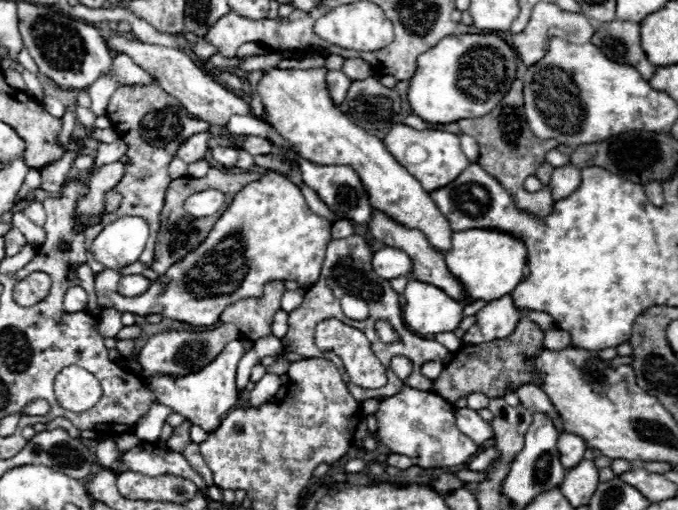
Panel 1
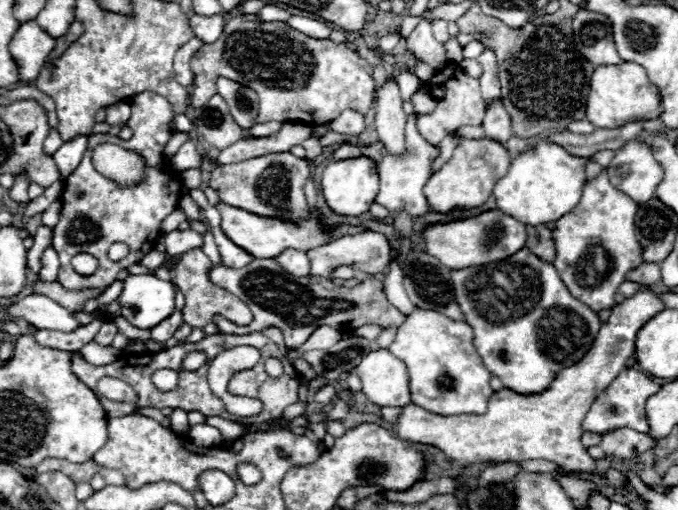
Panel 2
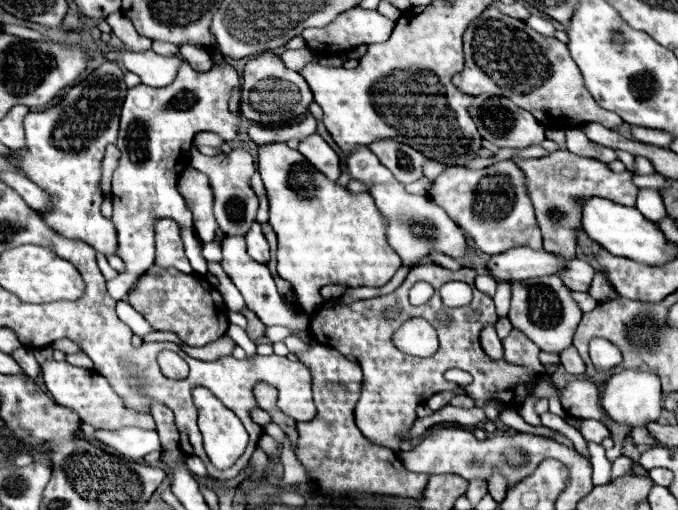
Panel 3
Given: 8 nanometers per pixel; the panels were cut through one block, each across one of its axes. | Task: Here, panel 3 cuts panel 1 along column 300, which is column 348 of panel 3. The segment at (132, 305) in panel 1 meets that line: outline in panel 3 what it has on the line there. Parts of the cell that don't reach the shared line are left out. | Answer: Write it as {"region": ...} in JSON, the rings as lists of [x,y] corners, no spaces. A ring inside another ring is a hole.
{"region":[[[286,144],[258,146],[258,172],[268,190],[270,200],[270,226],[278,234],[278,274],[288,280],[300,298],[304,312],[316,312],[324,300],[320,288],[328,284],[344,284],[348,288],[358,286],[384,286],[392,280],[400,268],[400,256],[386,244],[386,222],[374,206],[368,194],[350,194],[344,186],[330,182],[324,174],[312,170],[312,166],[300,156],[298,150],[290,150]]]}

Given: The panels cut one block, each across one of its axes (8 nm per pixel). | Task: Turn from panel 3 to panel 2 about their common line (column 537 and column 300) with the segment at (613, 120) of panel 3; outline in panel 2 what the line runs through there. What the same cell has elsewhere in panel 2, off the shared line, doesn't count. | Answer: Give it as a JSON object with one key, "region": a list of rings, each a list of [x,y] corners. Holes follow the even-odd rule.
{"region":[[[238,14],[230,18],[224,26],[222,38],[218,42],[212,42],[210,46],[202,46],[192,62],[194,72],[194,84],[192,84],[192,96],[190,106],[202,108],[206,102],[216,94],[216,78],[224,76],[234,82],[240,82],[252,90],[256,90],[260,98],[260,110],[256,122],[286,122],[286,120],[304,120],[308,124],[326,124],[334,118],[338,118],[340,112],[346,108],[358,110],[366,114],[374,104],[374,78],[372,78],[372,66],[352,48],[348,48],[344,42],[334,44],[330,38],[316,40],[310,38],[294,28],[290,28],[284,22],[258,22],[248,20],[246,14]]]}

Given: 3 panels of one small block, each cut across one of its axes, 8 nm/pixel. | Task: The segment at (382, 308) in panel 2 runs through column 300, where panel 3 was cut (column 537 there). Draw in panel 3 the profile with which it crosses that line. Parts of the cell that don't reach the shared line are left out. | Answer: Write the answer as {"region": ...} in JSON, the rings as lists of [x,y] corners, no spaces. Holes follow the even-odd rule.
{"region":[[[540,276],[512,282],[512,308],[508,318],[514,328],[524,330],[524,334],[528,334],[528,338],[544,352],[560,354],[564,348],[572,346],[574,328],[582,318],[582,310],[576,306],[570,290],[558,276]]]}

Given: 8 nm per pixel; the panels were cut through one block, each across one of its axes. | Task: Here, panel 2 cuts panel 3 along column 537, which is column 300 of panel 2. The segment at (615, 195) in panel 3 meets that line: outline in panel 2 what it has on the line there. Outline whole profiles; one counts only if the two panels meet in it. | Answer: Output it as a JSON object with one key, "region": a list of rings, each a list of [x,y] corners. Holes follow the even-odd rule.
{"region":[[[290,152],[280,154],[266,154],[234,164],[216,166],[210,176],[210,188],[220,194],[224,204],[244,208],[248,212],[260,216],[278,216],[284,220],[298,222],[306,216],[306,196],[304,196],[304,182],[310,176],[310,164],[304,158],[296,158]]]}

